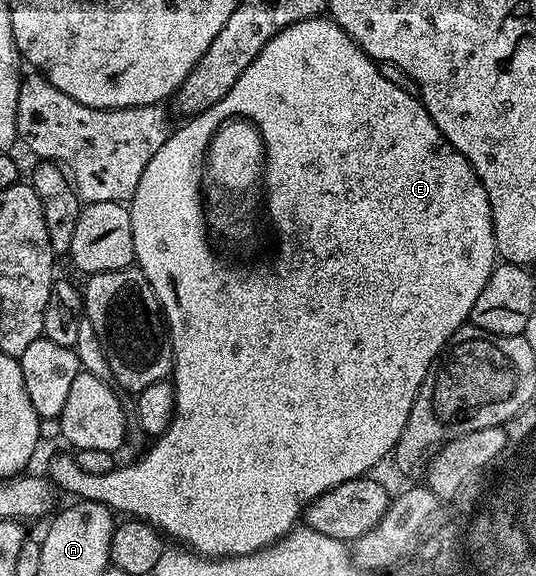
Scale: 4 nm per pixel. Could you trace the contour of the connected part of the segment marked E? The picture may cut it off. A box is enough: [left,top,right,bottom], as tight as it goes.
[47,17,498,560]

